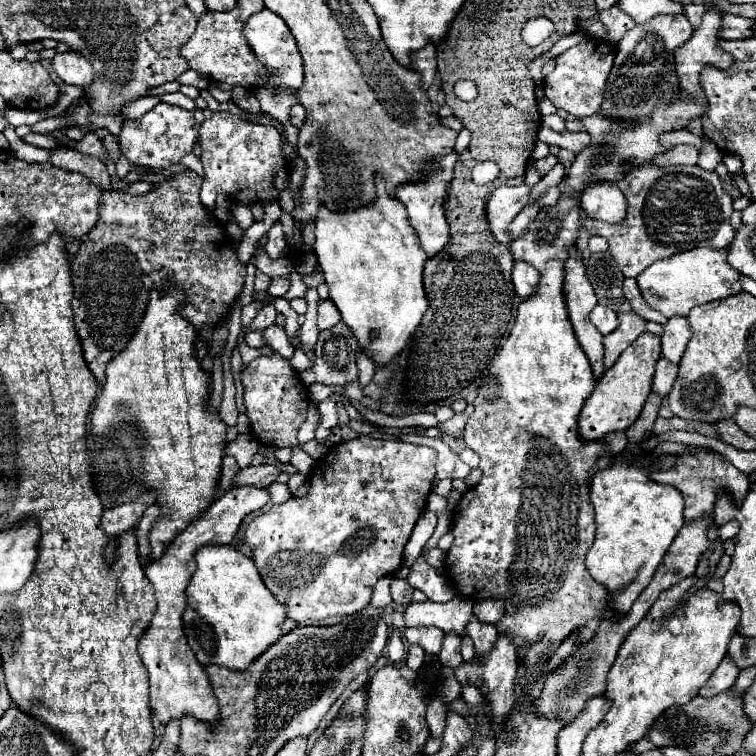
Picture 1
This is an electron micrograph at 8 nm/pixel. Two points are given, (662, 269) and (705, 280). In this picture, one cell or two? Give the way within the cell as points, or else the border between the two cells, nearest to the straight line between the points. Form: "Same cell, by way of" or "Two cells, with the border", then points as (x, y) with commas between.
Same cell, by way of (684, 276)

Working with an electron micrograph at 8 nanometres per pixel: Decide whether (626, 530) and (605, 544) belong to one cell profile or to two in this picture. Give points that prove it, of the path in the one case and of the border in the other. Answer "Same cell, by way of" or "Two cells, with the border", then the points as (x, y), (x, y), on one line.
Same cell, by way of (615, 535)

